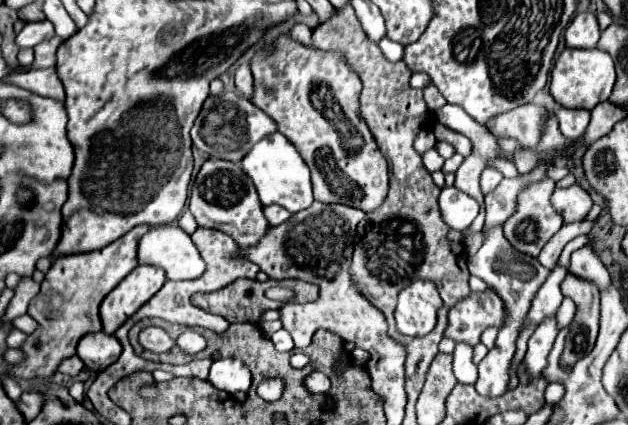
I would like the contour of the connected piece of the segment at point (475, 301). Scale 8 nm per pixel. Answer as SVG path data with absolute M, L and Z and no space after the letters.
M492 288L484 292L470 292L470 296L458 300L448 310L448 328L444 330L446 338L454 342L464 342L468 346L480 344L480 336L488 326L502 328L506 322L504 300Z

